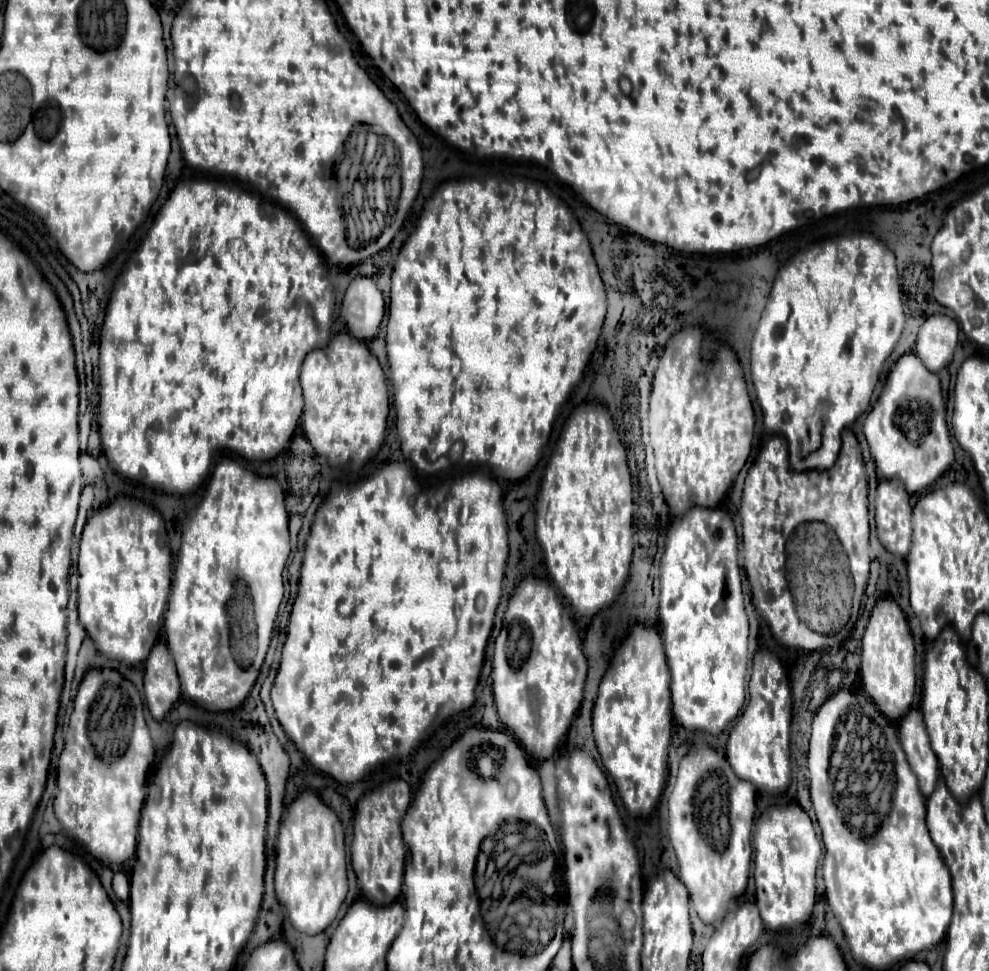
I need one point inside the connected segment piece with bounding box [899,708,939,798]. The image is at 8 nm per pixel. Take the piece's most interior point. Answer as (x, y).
(913, 737)

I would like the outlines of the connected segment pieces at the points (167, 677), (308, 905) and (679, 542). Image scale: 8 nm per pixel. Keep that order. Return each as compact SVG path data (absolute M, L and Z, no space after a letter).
M159 642L145 662L145 698L153 720L161 722L179 696L181 690L175 662L171 660L167 646Z
M303 792L285 812L277 838L275 898L301 934L323 932L337 916L347 894L347 854L337 814L315 792Z
M691 508L681 520L673 520L667 530L665 552L661 558L661 604L659 626L667 664L671 668L673 716L685 730L721 734L737 718L745 704L747 678L747 636L749 620L743 606L741 572L737 562L737 534L727 512L721 508Z

